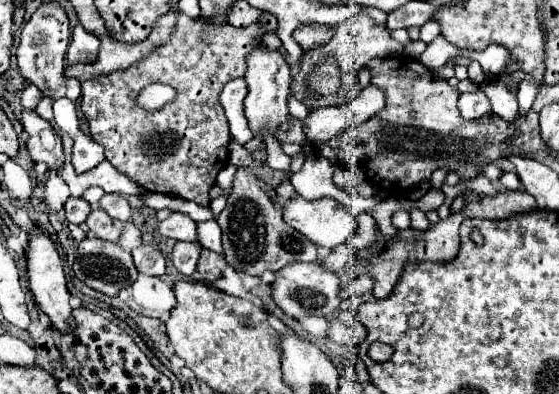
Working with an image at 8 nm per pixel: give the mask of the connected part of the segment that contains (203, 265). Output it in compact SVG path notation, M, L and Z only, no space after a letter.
M203 250L201 252L201 260L197 262L197 272L207 280L207 282L215 282L221 272L225 270L227 262L223 254L217 254L213 250Z

